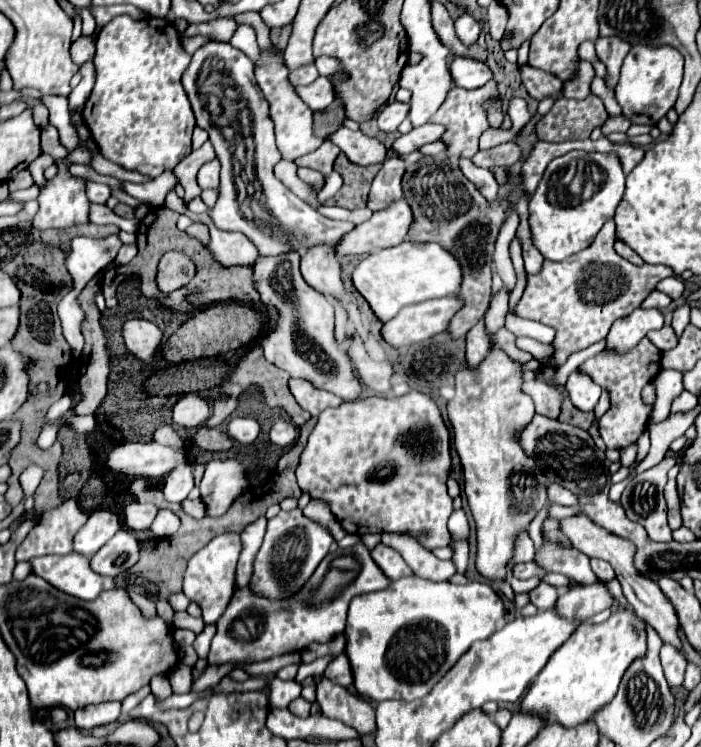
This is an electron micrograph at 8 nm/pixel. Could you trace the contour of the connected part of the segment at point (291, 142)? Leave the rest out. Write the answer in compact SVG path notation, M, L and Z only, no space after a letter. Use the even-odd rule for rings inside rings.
M272 46L270 52L260 50L260 58L256 62L254 74L256 74L256 82L258 82L260 90L266 94L266 98L270 102L270 116L272 116L272 122L276 128L276 146L278 146L282 158L296 160L296 158L320 148L324 140L312 132L312 114L314 112L290 84L290 78L288 78L290 70L284 64L284 56L276 46Z

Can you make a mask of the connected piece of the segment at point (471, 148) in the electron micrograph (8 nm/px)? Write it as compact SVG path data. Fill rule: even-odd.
M490 80L482 88L476 90L464 90L464 88L452 88L444 100L444 104L438 108L438 112L432 116L432 122L446 126L446 132L442 136L442 142L446 144L446 156L448 158L472 158L480 146L480 134L490 128L488 116L484 116L484 100L492 100L492 96L498 96L496 80Z

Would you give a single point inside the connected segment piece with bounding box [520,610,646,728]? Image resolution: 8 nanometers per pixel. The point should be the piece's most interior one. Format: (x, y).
(583, 674)

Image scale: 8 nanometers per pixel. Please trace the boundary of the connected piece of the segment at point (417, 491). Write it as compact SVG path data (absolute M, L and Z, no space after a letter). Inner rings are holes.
M408 392L400 398L382 398L382 396L368 396L368 398L358 398L358 400L350 400L350 402L342 402L340 406L336 408L326 408L320 416L318 416L318 424L312 430L306 447L301 454L300 462L296 468L296 478L298 478L298 484L302 488L302 492L308 492L312 498L322 498L330 504L332 508L332 514L336 516L336 520L342 524L342 528L348 532L348 534L358 534L358 536L364 536L364 534L370 534L370 532L398 532L398 534L416 534L416 532L428 532L430 536L426 536L422 540L422 544L426 548L430 548L433 551L439 547L446 547L450 543L450 533L447 528L447 522L450 514L452 514L452 498L448 496L448 490L446 490L446 478L448 478L448 470L450 470L450 446L448 446L448 430L442 422L442 416L440 416L440 410L438 406L434 404L429 396L424 396L420 392ZM416 428L432 428L432 432L436 432L436 456L412 456L412 448L408 448L408 440L404 434L412 432L412 444L432 444L432 432L420 432L420 434L428 434L426 442L420 442L416 436Z

